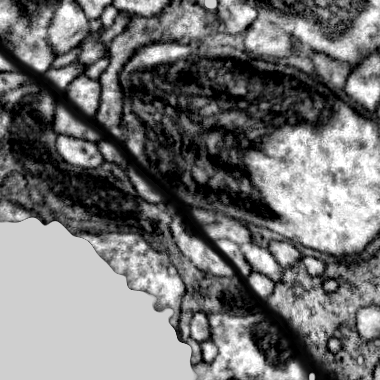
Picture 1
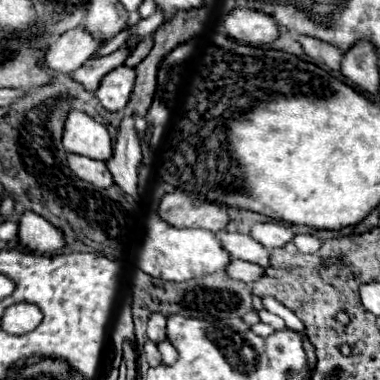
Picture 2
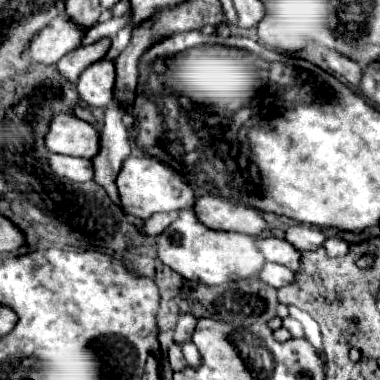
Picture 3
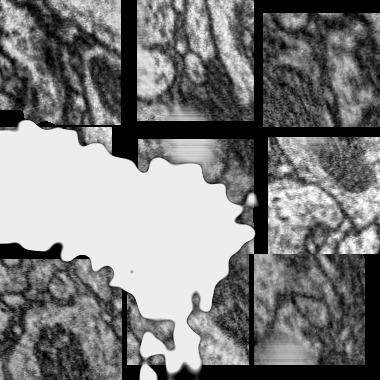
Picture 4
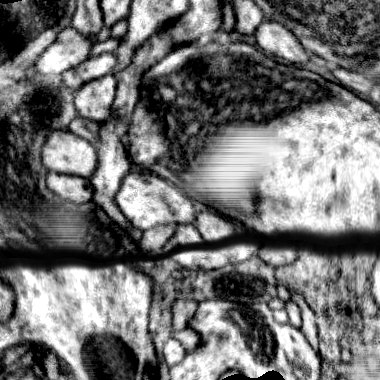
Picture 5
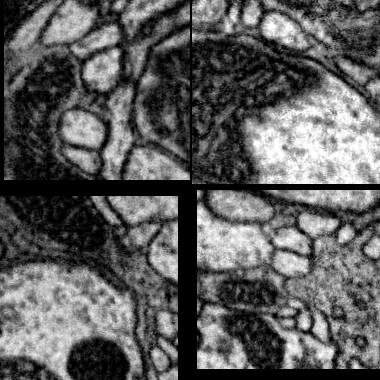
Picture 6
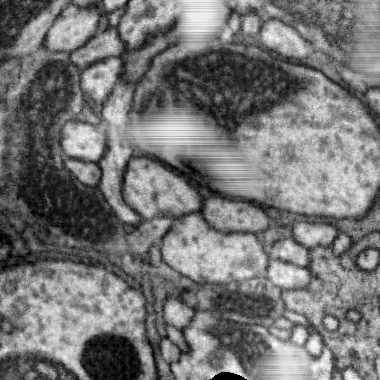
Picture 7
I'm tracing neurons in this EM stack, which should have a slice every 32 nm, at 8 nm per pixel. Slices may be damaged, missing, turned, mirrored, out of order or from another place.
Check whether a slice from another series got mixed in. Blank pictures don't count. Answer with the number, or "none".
4

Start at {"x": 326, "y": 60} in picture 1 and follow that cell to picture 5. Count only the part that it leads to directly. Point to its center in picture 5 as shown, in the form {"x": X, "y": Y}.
{"x": 353, "y": 81}

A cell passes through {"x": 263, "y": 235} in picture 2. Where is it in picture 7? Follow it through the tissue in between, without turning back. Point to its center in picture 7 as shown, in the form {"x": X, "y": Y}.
{"x": 310, "y": 234}

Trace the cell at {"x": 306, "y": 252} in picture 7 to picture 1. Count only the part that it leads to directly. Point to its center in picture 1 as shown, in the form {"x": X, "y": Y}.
{"x": 262, "y": 261}

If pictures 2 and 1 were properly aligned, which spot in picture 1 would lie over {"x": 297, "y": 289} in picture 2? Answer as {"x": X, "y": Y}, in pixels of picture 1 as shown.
{"x": 299, "y": 311}

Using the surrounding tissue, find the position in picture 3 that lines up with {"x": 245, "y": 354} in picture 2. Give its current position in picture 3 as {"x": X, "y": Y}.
{"x": 264, "y": 360}

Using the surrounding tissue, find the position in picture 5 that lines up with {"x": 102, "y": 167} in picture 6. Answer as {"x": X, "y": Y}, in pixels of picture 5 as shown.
{"x": 97, "y": 196}

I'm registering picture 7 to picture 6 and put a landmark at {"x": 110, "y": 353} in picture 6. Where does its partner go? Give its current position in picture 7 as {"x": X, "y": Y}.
{"x": 123, "y": 347}

